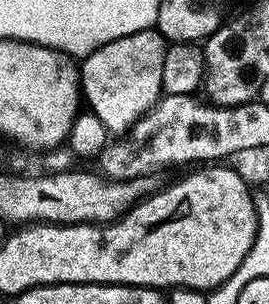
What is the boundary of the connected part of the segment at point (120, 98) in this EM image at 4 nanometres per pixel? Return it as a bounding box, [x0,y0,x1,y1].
[78,29,169,136]

